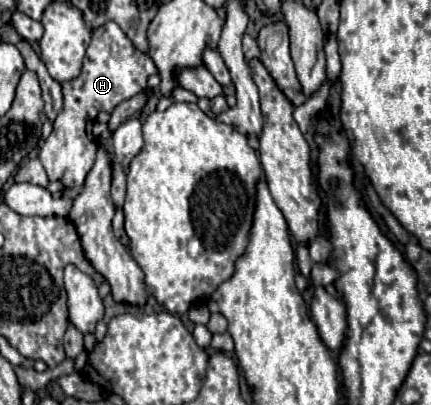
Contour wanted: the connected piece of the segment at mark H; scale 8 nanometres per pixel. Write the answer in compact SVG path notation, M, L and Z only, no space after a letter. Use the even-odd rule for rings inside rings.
M108 22L92 32L92 42L86 48L84 66L78 78L62 84L64 106L54 120L54 130L46 138L44 148L38 158L48 172L50 180L60 180L66 188L82 188L86 174L90 172L98 140L92 136L92 126L100 110L114 110L120 102L140 94L148 86L148 78L156 74L156 64L152 58L128 40L116 22Z

